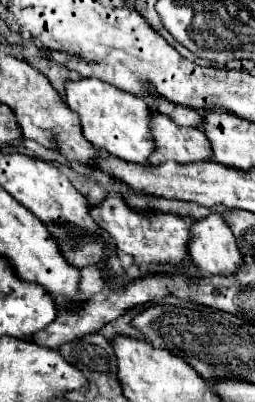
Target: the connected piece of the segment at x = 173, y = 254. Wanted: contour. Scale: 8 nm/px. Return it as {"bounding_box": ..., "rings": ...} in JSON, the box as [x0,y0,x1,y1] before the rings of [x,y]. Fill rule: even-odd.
{"bounding_box":[93,192,191,268],"rings":[[[111,192],[103,202],[93,206],[93,220],[99,228],[103,228],[115,242],[115,248],[131,254],[135,258],[135,264],[145,268],[149,264],[183,264],[189,260],[187,256],[187,244],[189,244],[189,226],[191,220],[185,220],[181,216],[173,214],[141,214],[133,210],[123,196]]]}

